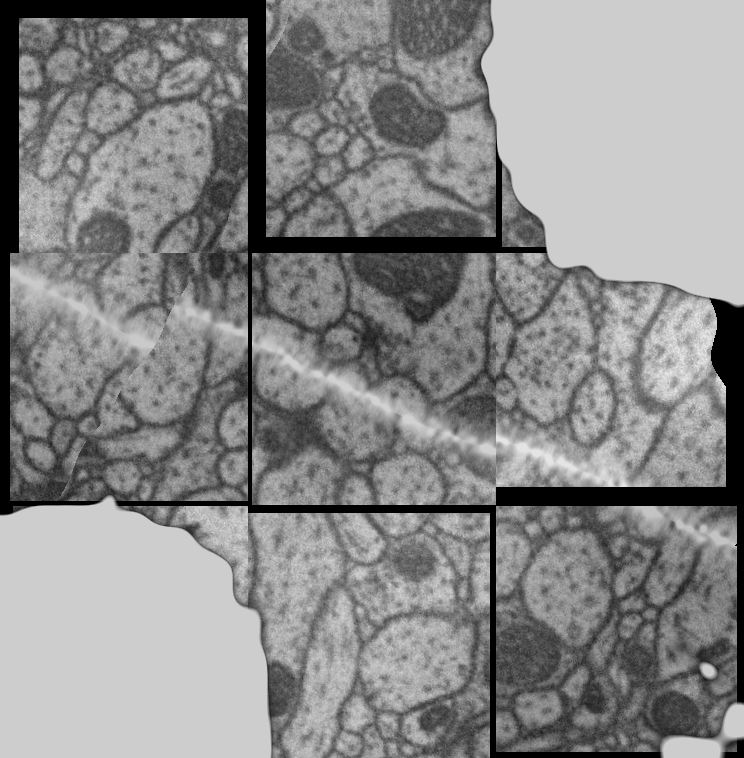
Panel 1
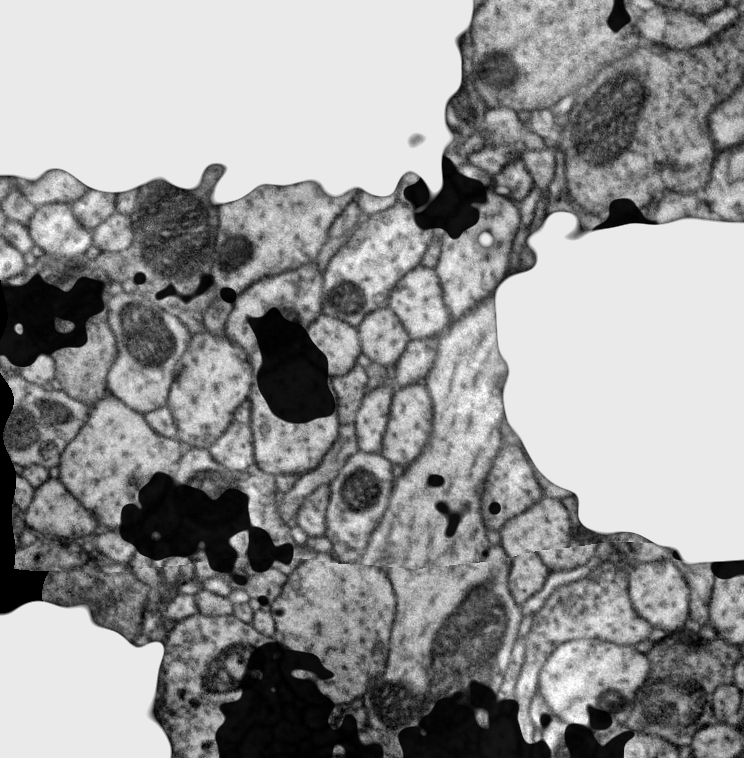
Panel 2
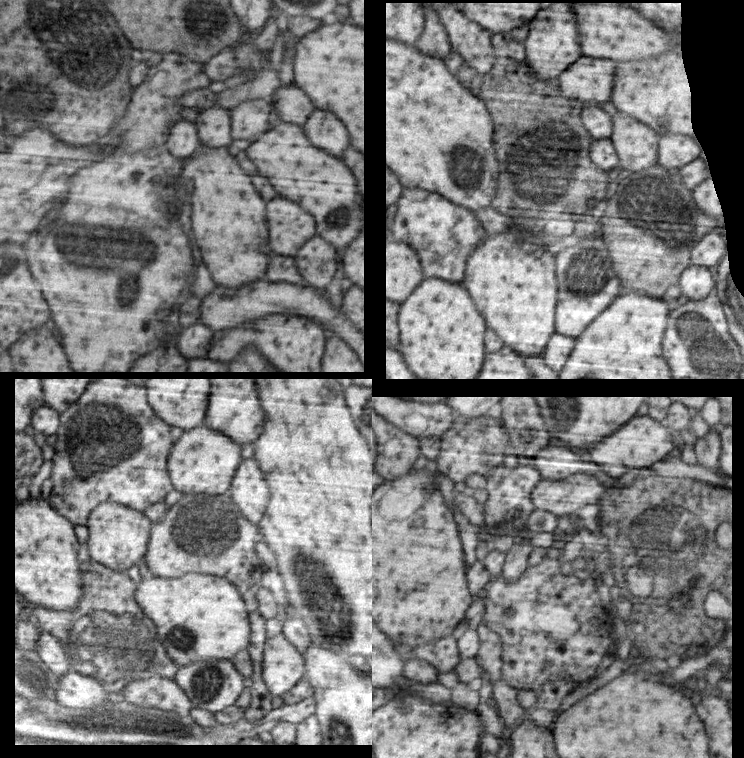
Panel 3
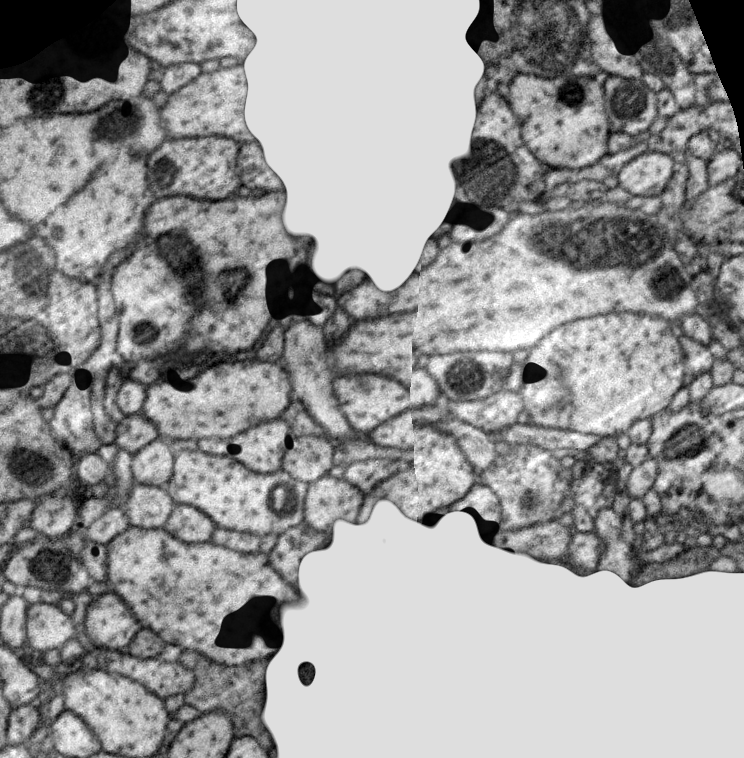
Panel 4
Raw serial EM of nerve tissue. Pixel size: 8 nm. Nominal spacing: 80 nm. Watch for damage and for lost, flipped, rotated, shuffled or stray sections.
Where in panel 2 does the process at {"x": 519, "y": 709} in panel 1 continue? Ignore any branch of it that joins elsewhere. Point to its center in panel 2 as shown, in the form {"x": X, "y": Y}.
{"x": 719, "y": 744}

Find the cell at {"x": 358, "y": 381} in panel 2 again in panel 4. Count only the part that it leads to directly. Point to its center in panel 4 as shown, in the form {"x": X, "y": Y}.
{"x": 366, "y": 474}

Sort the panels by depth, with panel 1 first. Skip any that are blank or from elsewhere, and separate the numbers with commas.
1, 3, 4, 2

